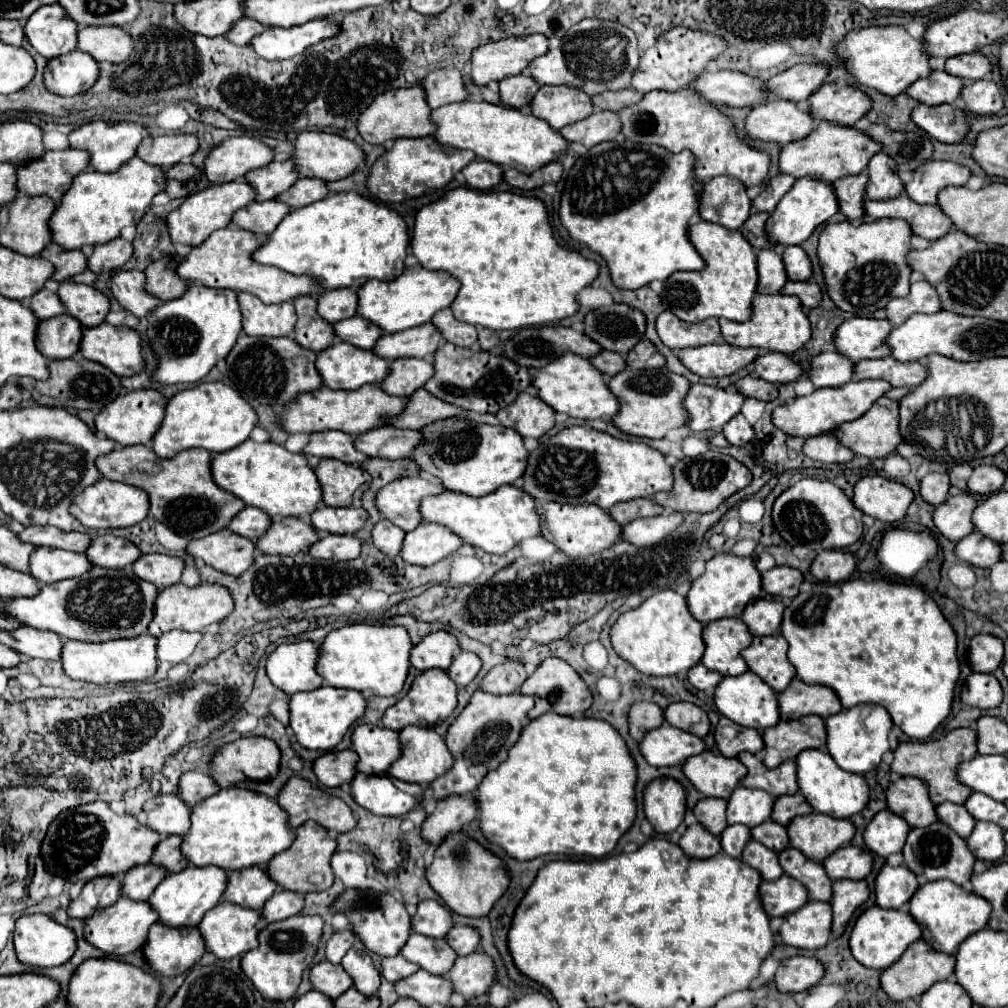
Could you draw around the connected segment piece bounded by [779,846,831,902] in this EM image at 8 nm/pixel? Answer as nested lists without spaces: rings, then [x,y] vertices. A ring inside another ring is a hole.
[[[791,846],[779,854],[779,862],[785,874],[797,878],[809,890],[811,900],[831,900],[831,880],[821,862],[809,860],[801,850]]]

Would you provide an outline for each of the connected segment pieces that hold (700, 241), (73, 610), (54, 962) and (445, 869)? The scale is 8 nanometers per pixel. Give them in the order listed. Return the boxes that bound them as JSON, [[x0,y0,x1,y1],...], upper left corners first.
[[661,220,757,324],[5,568,157,642],[13,914,77,968],[425,830,511,918]]

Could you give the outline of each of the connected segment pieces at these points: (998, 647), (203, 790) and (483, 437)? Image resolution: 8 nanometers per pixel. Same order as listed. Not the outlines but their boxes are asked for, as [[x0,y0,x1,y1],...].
[[969,634,1003,672],[179,770,221,806],[411,418,527,496]]

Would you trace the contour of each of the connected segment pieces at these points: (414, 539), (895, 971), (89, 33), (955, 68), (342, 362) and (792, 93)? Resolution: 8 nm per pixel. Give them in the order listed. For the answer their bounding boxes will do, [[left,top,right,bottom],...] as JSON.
[[401,524,461,566],[881,940,955,1000],[79,26,133,62],[945,52,991,82],[315,340,389,390],[765,64,827,102]]

